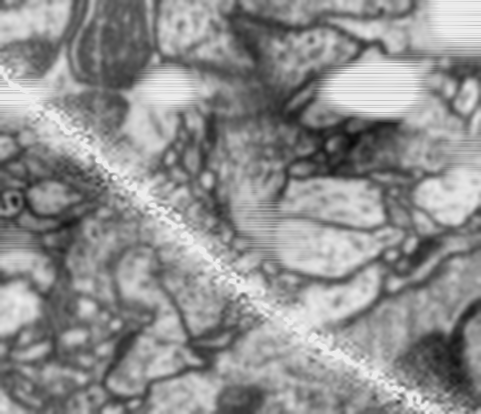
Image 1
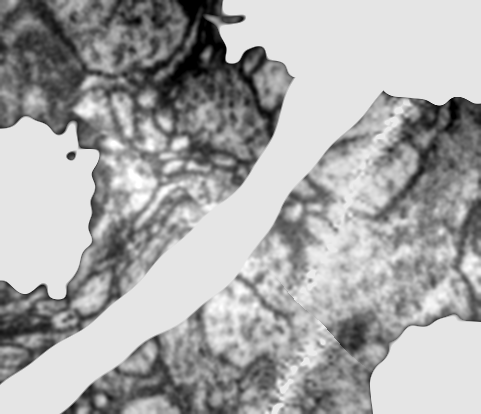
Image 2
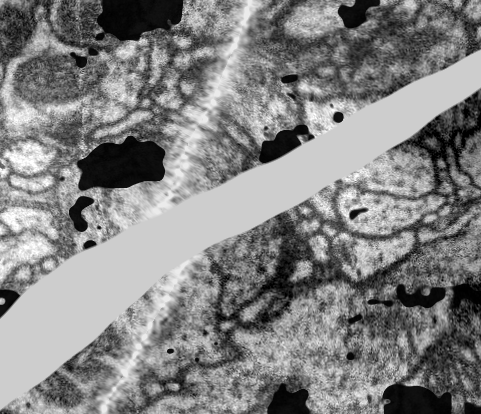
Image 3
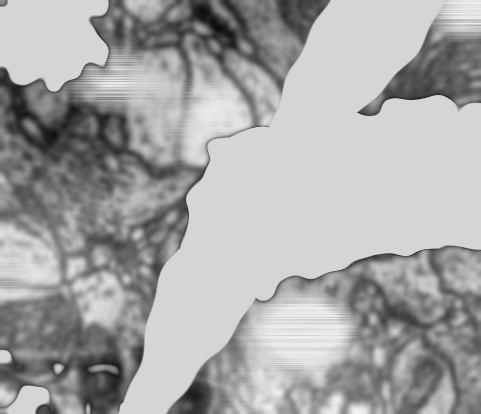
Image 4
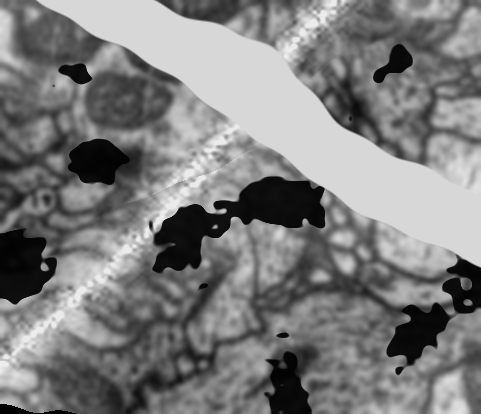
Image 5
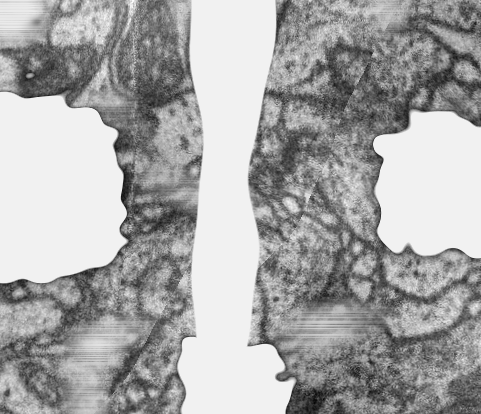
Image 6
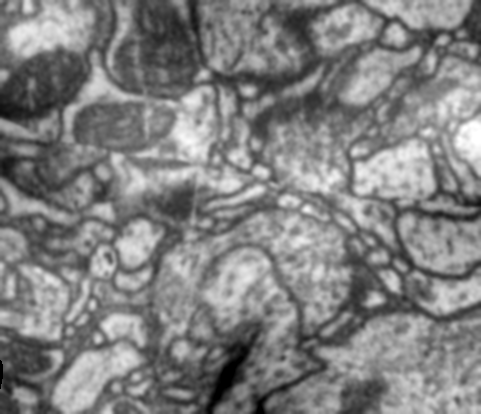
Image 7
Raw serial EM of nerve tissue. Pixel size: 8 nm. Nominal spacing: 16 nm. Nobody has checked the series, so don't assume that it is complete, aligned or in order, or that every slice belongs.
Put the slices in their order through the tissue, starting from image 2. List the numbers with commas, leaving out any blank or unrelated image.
2, 3, 7, 5, 1, 6, 4

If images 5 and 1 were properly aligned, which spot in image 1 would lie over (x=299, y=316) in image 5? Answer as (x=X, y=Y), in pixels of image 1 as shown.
(x=244, y=354)

